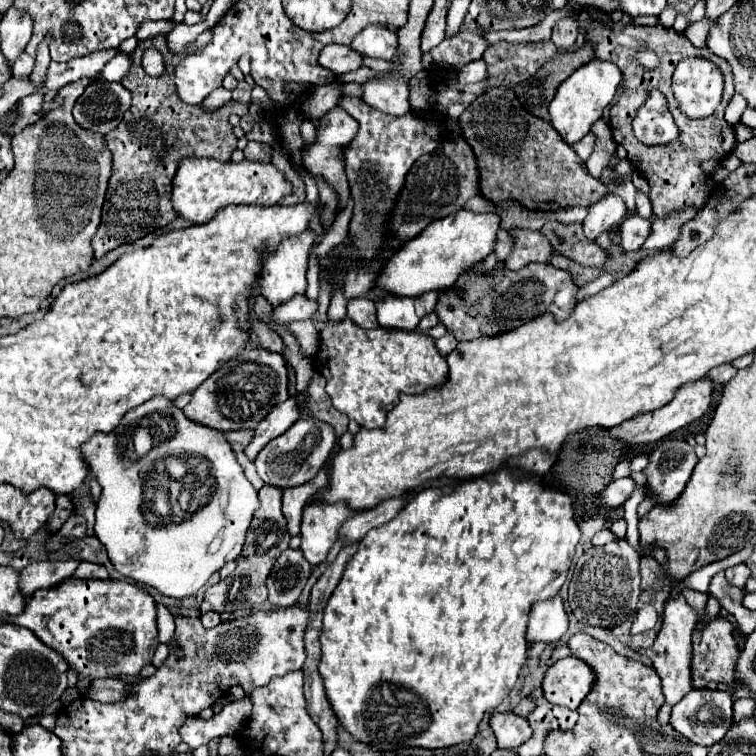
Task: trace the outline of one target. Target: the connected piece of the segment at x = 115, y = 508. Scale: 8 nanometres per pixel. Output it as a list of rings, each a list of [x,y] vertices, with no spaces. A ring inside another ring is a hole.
[[[154,397],[140,405],[136,411],[126,413],[120,427],[114,433],[98,433],[90,443],[82,445],[82,455],[90,465],[90,477],[96,477],[102,485],[102,495],[96,503],[94,533],[106,547],[108,559],[112,561],[114,569],[124,577],[150,585],[162,595],[184,599],[194,595],[214,571],[218,571],[228,561],[236,561],[236,557],[242,553],[248,525],[260,505],[258,491],[244,475],[244,469],[236,461],[234,451],[226,441],[224,433],[186,419],[184,413],[172,405],[172,401],[164,397]],[[156,413],[162,417],[172,417],[176,425],[142,425],[144,419]],[[138,431],[146,431],[150,435],[152,445],[144,455],[136,453],[134,449],[134,435]],[[168,455],[180,459],[198,459],[198,487],[196,493],[190,493],[190,505],[180,505],[180,509],[170,509],[170,515],[164,515],[164,497],[168,499],[168,491],[162,483],[152,483],[152,473],[156,469],[156,463],[162,463],[162,459]]]

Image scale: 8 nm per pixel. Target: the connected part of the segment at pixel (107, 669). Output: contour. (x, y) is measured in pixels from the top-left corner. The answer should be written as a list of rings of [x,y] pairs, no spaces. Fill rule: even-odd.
[[[68,579],[58,587],[40,589],[26,601],[20,615],[6,617],[6,621],[30,629],[86,679],[138,677],[140,669],[152,661],[150,649],[158,639],[152,595],[138,585],[112,579]]]

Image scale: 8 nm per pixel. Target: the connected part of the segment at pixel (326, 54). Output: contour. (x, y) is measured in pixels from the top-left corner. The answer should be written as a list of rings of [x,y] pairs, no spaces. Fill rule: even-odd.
[[[326,45],[318,57],[318,63],[334,75],[344,75],[362,65],[362,55],[354,53],[348,45]]]

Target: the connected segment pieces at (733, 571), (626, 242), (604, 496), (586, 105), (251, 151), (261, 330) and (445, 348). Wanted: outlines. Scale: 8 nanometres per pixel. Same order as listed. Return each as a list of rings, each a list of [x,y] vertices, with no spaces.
[[[744,563],[726,569],[726,579],[728,579],[728,583],[732,583],[734,587],[740,587],[740,589],[742,589],[742,587],[746,585],[748,577],[750,577],[750,569],[748,569],[748,565],[744,565]]]
[[[638,215],[630,217],[622,227],[620,227],[620,247],[624,253],[630,253],[630,251],[638,251],[646,237],[650,235],[650,223],[648,219],[642,219]]]
[[[630,477],[608,483],[606,489],[598,495],[598,507],[606,507],[606,509],[618,507],[620,503],[624,503],[630,497],[632,489],[634,489],[634,481]]]
[[[592,59],[590,63],[582,65],[580,69],[576,69],[576,73],[572,73],[556,91],[554,99],[548,105],[548,113],[550,113],[550,125],[558,131],[558,135],[568,143],[574,145],[578,143],[582,137],[586,137],[592,129],[592,125],[602,117],[604,109],[612,103],[616,89],[620,85],[620,71],[614,63],[606,63],[606,61],[596,61]]]
[[[250,141],[244,149],[244,157],[250,161],[270,161],[272,157],[272,147],[266,143],[258,143],[258,141]]]
[[[252,319],[252,325],[254,325],[254,335],[258,335],[260,339],[260,347],[266,349],[266,351],[272,351],[272,353],[282,353],[284,349],[284,343],[282,343],[282,337],[272,331],[272,329],[266,329],[266,325],[262,325],[260,319]]]
[[[450,333],[442,335],[442,337],[440,337],[440,339],[436,339],[434,343],[436,343],[436,349],[440,351],[440,355],[442,355],[442,357],[450,355],[450,353],[452,353],[452,349],[458,345],[458,341],[454,339],[454,335],[450,335]]]

